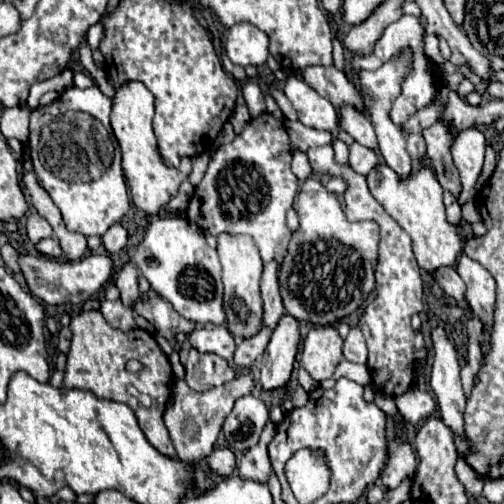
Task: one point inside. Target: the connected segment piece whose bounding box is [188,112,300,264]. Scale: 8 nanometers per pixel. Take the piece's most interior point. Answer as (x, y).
(248, 188)

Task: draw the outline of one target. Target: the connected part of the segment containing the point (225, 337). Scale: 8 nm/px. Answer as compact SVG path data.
M198 326L188 336L188 342L198 352L214 352L214 354L226 358L228 362L232 360L232 354L234 354L234 348L236 348L234 336L228 332L226 326L214 326L214 328Z

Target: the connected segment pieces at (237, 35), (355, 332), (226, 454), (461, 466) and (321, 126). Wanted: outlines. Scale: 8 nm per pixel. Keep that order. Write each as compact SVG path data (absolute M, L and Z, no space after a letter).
M236 24L226 36L228 58L238 66L262 66L268 58L268 36L252 24Z
M354 326L348 334L348 338L344 340L344 358L350 362L356 362L356 364L366 364L366 360L368 360L366 340L358 326Z
M216 448L206 460L204 466L208 468L210 474L216 476L230 476L236 468L236 458L234 452L230 448Z
M464 460L456 462L456 476L464 484L464 488L466 488L468 494L472 494L474 498L480 496L482 486L484 486L484 478L480 474L476 474Z
M294 76L288 78L284 94L292 102L294 110L298 112L298 120L304 126L328 132L338 128L338 114L334 106L326 98L322 98L314 88L310 88L304 80L298 80Z

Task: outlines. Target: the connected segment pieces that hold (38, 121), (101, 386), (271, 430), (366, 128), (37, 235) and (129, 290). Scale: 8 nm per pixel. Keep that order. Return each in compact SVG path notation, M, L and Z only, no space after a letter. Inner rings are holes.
M68 88L54 106L40 106L30 114L32 164L42 188L60 208L64 224L70 232L84 236L102 236L130 208L126 180L120 168L120 146L110 128L112 100L98 88Z
M82 312L72 320L70 330L72 330L72 346L68 352L68 368L64 372L64 388L80 388L94 392L98 398L128 404L134 410L146 440L160 454L176 458L176 450L162 420L166 402L170 398L172 368L168 356L160 350L156 340L142 328L134 328L130 332L120 332L116 328L110 328L110 324L104 320L100 312ZM132 358L136 358L142 364L140 372L132 374L126 370L126 362ZM128 386L134 386L138 392L148 394L152 398L152 406L150 408L142 406L134 396L128 394Z
M272 422L266 424L262 436L260 436L260 442L250 448L242 460L240 460L240 466L238 466L238 472L242 478L248 478L248 480L260 480L260 482L268 482L268 476L272 472L272 466L270 466L270 458L268 458L268 442L274 438L276 434L276 426Z
M354 108L340 110L340 128L346 130L362 146L366 146L370 150L378 150L378 140L376 140L372 122L368 122L368 118L364 114L356 112Z
M32 214L32 216L28 218L26 232L28 232L28 238L30 238L34 244L38 244L38 242L44 240L44 238L54 236L52 226L50 226L50 224L40 216L40 214Z
M124 264L122 270L116 276L116 286L120 290L120 298L124 300L124 304L128 304L130 308L136 304L136 300L140 298L140 288L138 288L138 268L134 264Z

